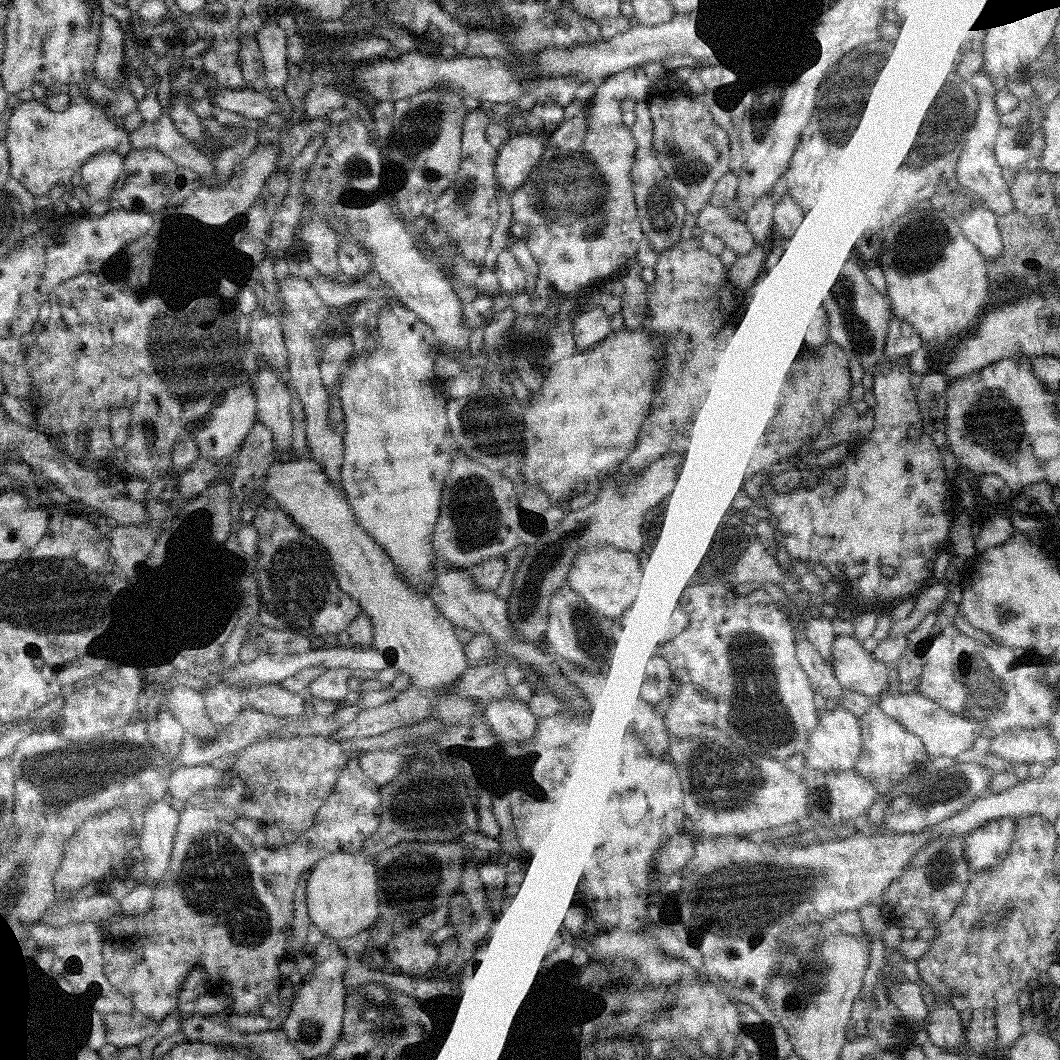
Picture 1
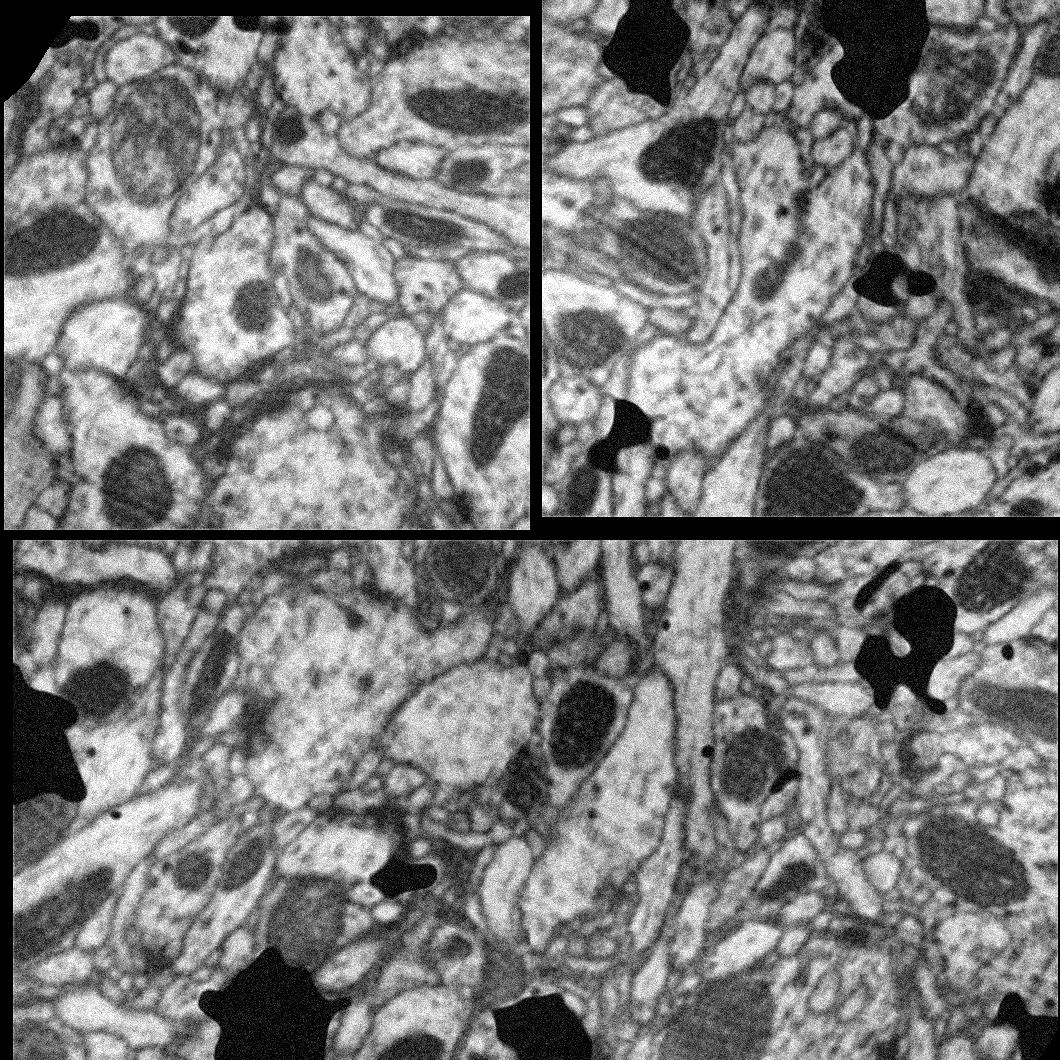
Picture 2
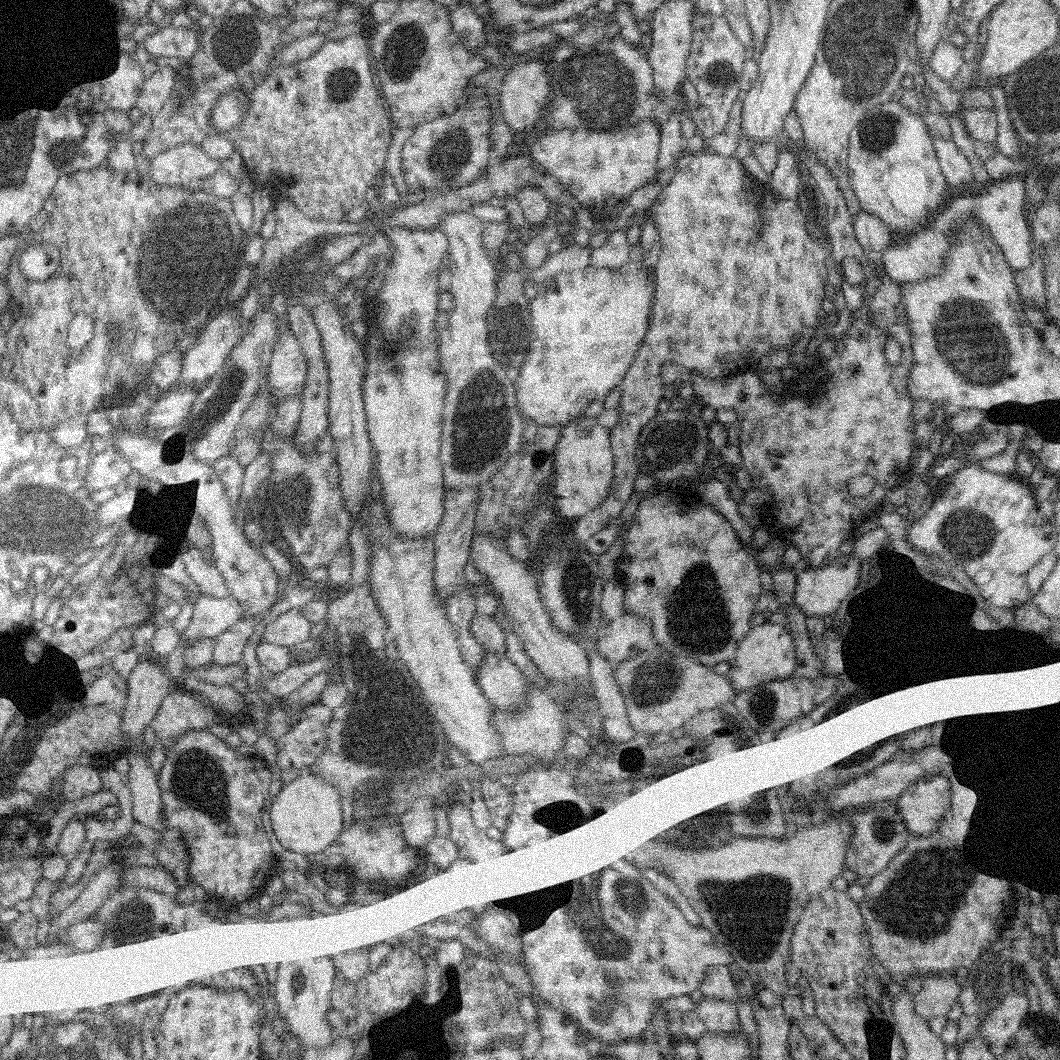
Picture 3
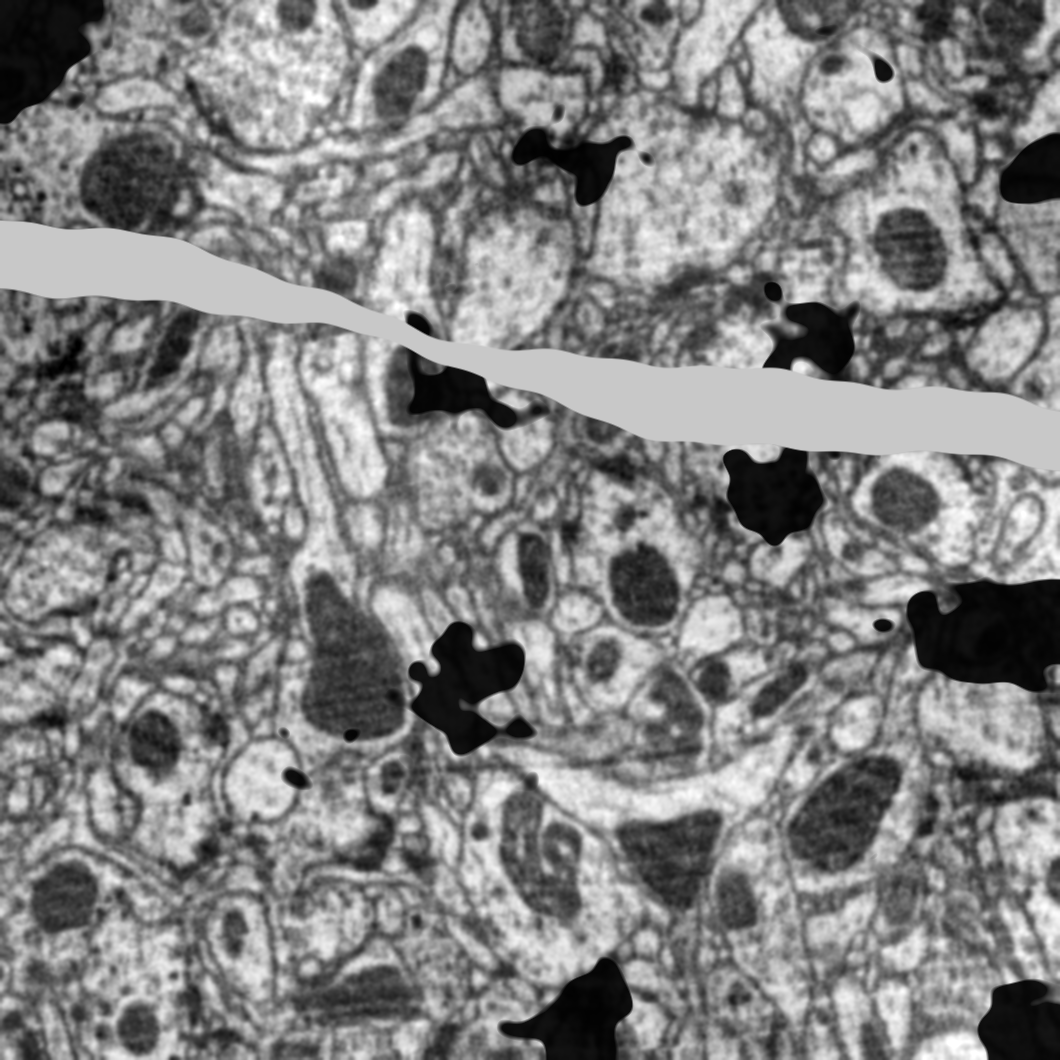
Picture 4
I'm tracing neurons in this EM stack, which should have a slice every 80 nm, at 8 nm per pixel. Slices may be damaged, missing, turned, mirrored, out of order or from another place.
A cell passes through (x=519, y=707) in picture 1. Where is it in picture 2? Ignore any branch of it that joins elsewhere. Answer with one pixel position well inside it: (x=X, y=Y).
(x=683, y=482)

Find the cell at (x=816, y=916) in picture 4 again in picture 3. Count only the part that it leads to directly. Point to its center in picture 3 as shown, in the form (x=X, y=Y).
(x=940, y=992)

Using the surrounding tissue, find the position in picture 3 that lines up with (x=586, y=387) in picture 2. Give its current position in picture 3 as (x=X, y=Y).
(x=627, y=648)

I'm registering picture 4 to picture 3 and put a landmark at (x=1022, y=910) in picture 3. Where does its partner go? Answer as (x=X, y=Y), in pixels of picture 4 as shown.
(x=944, y=814)

